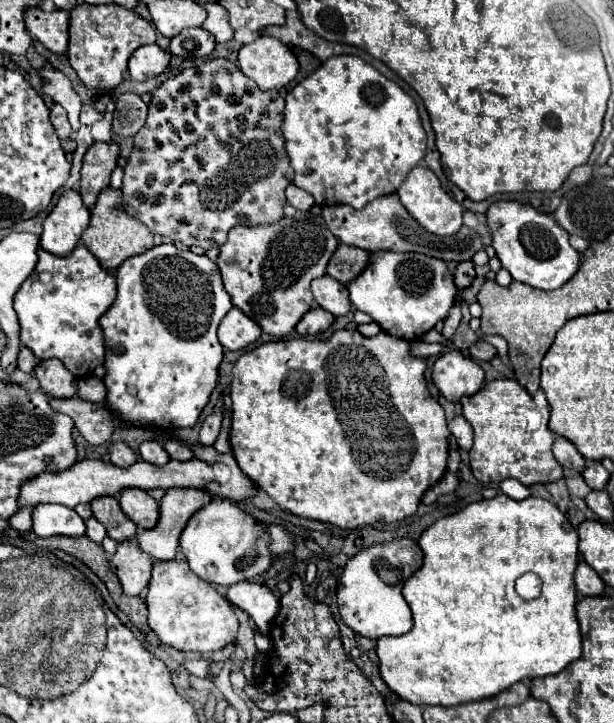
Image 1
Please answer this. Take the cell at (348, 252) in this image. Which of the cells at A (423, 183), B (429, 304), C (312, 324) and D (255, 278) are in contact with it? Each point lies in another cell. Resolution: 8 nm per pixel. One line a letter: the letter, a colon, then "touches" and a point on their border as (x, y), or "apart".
A: apart
B: touches (363, 270)
C: apart
D: touches (331, 257)

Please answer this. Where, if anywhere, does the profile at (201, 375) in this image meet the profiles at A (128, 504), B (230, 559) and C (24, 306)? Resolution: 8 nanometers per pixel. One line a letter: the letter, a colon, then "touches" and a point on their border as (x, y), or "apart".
A: apart
B: apart
C: touches (105, 313)

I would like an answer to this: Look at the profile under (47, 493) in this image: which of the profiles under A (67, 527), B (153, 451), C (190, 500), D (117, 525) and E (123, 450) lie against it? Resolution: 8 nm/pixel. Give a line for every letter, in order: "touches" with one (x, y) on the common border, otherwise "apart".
A: touches (55, 503)
B: touches (153, 463)
C: touches (185, 486)
D: touches (102, 495)
E: touches (119, 466)

